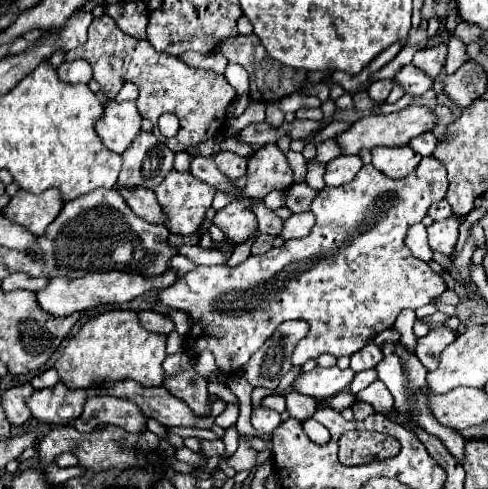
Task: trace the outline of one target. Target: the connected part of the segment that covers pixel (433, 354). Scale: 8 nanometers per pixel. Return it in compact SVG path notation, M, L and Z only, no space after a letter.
M437 326L437 328L431 328L427 336L417 338L415 354L421 360L421 364L427 370L435 370L439 364L439 354L455 340L455 336L457 334L447 326Z

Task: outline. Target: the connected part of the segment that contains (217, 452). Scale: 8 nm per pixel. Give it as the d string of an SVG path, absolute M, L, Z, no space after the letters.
M203 440L201 452L205 456L225 456L225 444L223 440Z

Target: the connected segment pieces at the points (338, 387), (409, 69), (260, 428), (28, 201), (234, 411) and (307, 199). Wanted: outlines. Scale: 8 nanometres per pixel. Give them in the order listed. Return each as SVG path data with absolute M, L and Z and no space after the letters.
M317 366L311 372L303 372L297 376L297 380L293 382L295 390L317 390L317 392L305 392L311 398L323 400L323 398L331 398L335 394L339 394L341 390L345 390L355 378L355 372L351 368L341 370L339 366L333 368L321 368Z
M407 64L405 68L399 70L399 74L395 76L395 82L403 84L405 92L407 94L413 94L413 96L421 96L423 92L427 92L429 88L433 88L433 78L427 76L425 72L421 72L419 68L415 68L413 64Z
M257 406L257 408L253 408L251 424L253 424L253 428L255 428L257 432L271 434L271 432L281 424L281 416L279 416L279 412L275 412L275 410Z
M51 188L41 194L29 194L19 190L3 210L3 216L13 224L27 228L33 234L43 234L47 224L55 220L61 212L63 202L59 198L59 190Z
M229 404L227 410L221 416L215 418L215 424L221 426L221 428L229 428L229 426L233 426L237 422L237 416L239 416L239 408L233 406L233 404Z
M305 182L291 184L287 188L287 208L295 214L297 212L309 212L315 196L317 196L317 190L313 190L309 184L305 184Z

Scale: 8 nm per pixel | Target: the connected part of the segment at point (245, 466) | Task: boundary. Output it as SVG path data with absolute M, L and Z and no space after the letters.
M241 438L237 452L227 458L227 466L231 466L233 470L253 470L255 456L257 456L257 452L249 446L247 440Z

